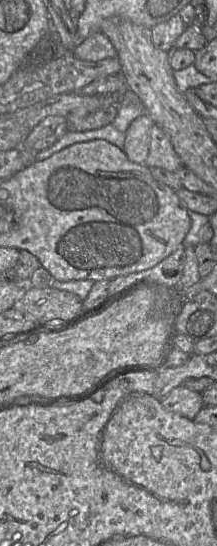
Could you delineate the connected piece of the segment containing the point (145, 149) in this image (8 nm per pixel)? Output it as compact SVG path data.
M146 112L135 118L125 131L123 151L128 159L137 164L145 164L149 153L150 131L153 119Z

